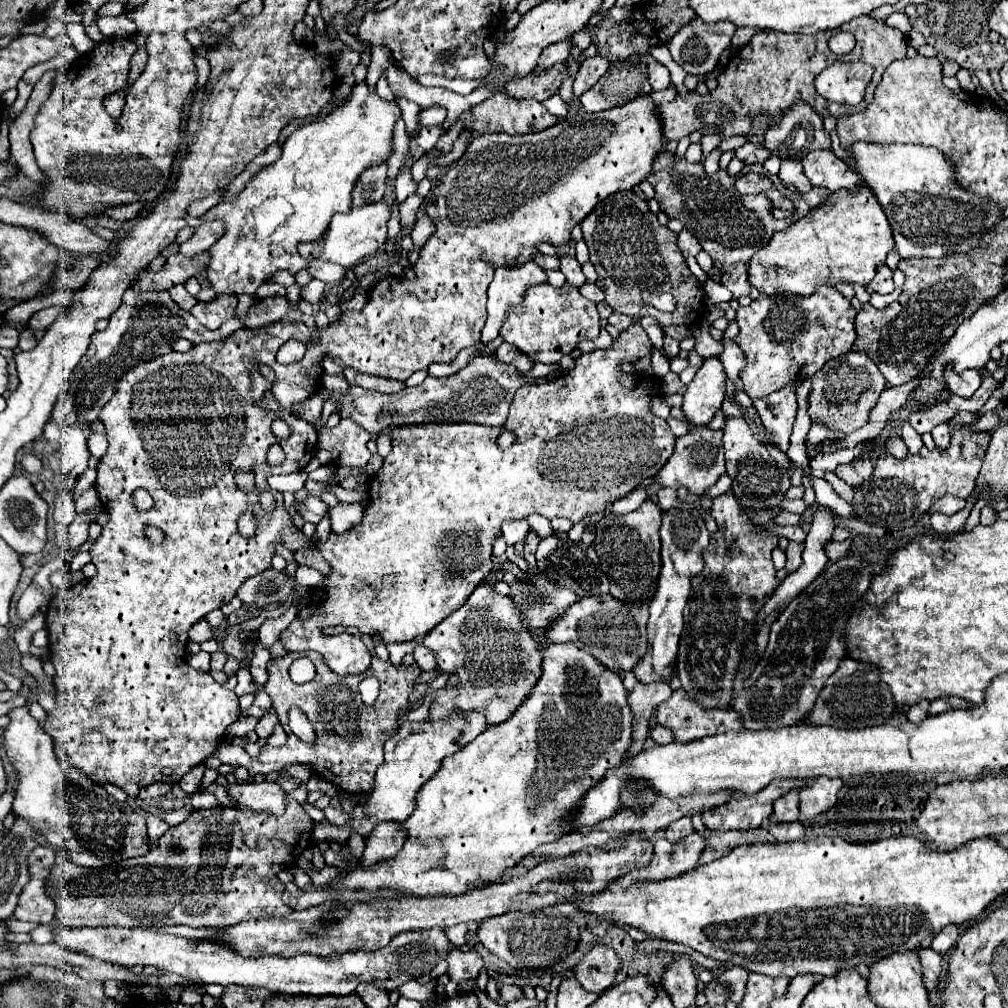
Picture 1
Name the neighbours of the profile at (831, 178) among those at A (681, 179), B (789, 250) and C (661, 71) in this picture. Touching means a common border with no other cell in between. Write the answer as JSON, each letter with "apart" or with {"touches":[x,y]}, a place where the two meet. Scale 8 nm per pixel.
{"A":{"touches":[822,187]},"B":{"touches":[846,188]},"C":"apart"}

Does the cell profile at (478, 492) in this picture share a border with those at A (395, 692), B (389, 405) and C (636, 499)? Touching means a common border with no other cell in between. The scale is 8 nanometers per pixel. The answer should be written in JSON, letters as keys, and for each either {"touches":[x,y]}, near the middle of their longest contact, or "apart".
{"A":{"touches":[295,652]},"B":{"touches":[444,422]},"C":{"touches":[625,496]}}

